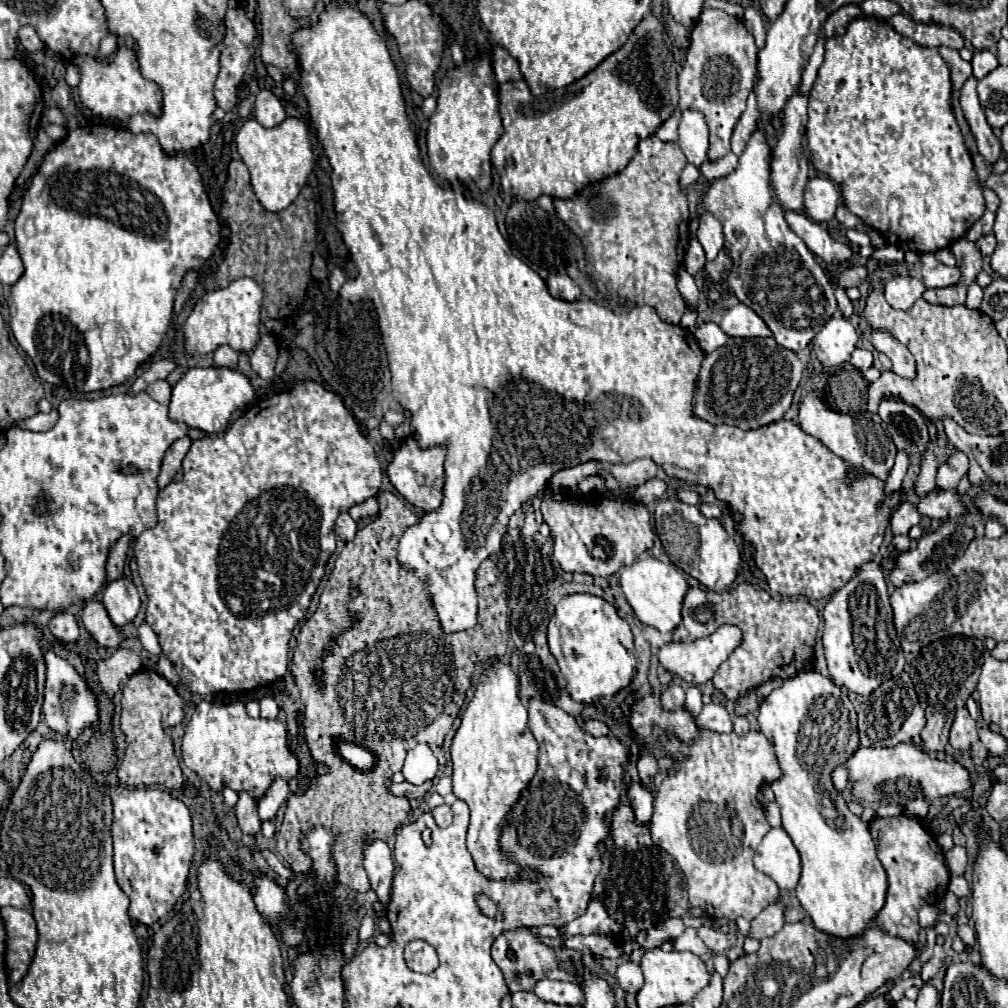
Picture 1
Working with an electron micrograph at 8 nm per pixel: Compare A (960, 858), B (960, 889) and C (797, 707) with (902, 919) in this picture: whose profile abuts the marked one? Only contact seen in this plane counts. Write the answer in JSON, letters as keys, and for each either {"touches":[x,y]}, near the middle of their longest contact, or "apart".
{"A":{"touches":[946,864]},"B":{"touches":[948,882]},"C":{"touches":[882,867]}}

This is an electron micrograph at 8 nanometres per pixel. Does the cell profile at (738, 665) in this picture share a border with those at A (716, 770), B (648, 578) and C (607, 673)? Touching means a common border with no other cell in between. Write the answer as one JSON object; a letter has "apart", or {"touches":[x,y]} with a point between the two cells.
{"A":"apart","B":{"touches":[680,611]},"C":"apart"}

